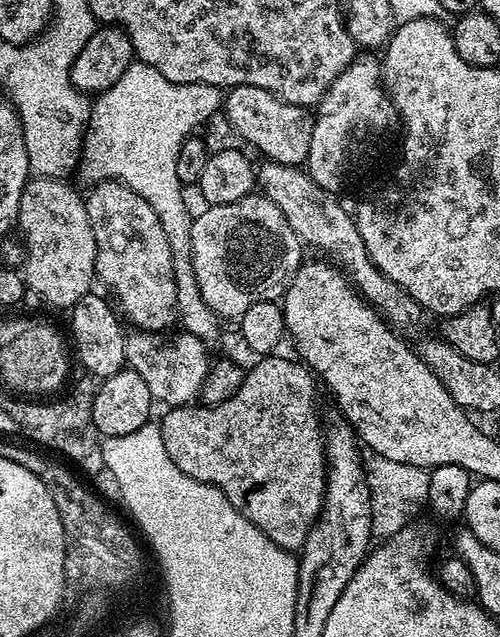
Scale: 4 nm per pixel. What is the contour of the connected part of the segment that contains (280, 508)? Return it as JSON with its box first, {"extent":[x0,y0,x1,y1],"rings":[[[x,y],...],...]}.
{"extent":[158,354,328,553],"rings":[[[273,354],[257,359],[256,365],[245,371],[240,389],[226,402],[203,406],[204,408],[196,408],[197,406],[169,407],[165,411],[168,413],[158,420],[158,427],[162,434],[162,446],[166,446],[166,454],[170,454],[170,462],[174,462],[174,466],[178,466],[178,470],[182,470],[182,474],[186,474],[198,482],[206,482],[220,488],[222,494],[226,494],[226,498],[234,506],[234,510],[238,510],[238,514],[242,514],[251,524],[258,526],[258,530],[262,530],[262,534],[266,534],[266,538],[270,538],[270,542],[282,546],[287,552],[295,553],[303,548],[308,538],[308,532],[315,526],[316,519],[324,508],[324,488],[328,485],[328,462],[324,458],[322,420],[320,424],[320,412],[316,409],[317,377],[299,359],[287,360],[286,357],[280,355]]]}

